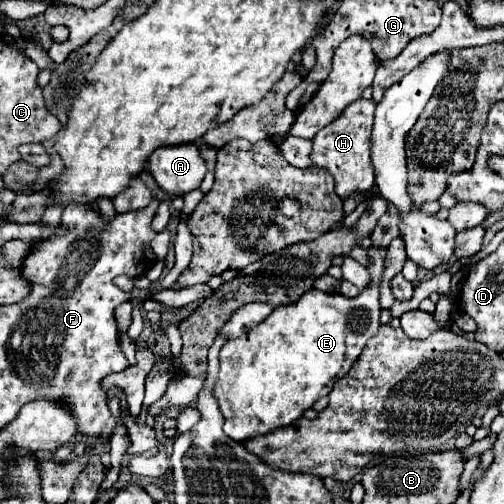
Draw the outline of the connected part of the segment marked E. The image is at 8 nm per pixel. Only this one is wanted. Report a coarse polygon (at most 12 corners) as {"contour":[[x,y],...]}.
{"contour":[[387,246],[359,296],[311,288],[225,342],[229,438],[289,426],[381,326]]}

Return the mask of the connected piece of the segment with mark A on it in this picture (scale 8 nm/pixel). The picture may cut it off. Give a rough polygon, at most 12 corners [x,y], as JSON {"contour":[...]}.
{"contour":[[197,144],[155,150],[149,172],[175,196],[199,188],[207,172]]}

